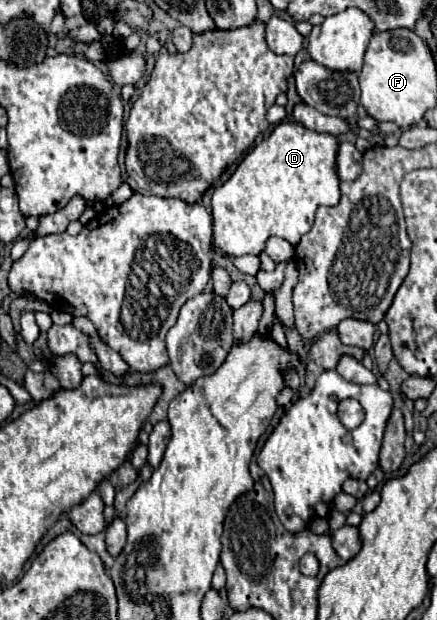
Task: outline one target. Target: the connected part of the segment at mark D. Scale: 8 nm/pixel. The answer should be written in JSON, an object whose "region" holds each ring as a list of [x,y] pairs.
{"region":[[[281,122],[269,138],[253,146],[247,156],[241,160],[237,170],[229,176],[227,182],[215,188],[213,192],[213,246],[225,256],[259,256],[265,250],[271,236],[289,240],[293,246],[313,228],[315,212],[319,206],[335,206],[339,202],[339,178],[335,174],[335,154],[337,140],[331,134],[319,134],[307,130],[297,122]]]}

